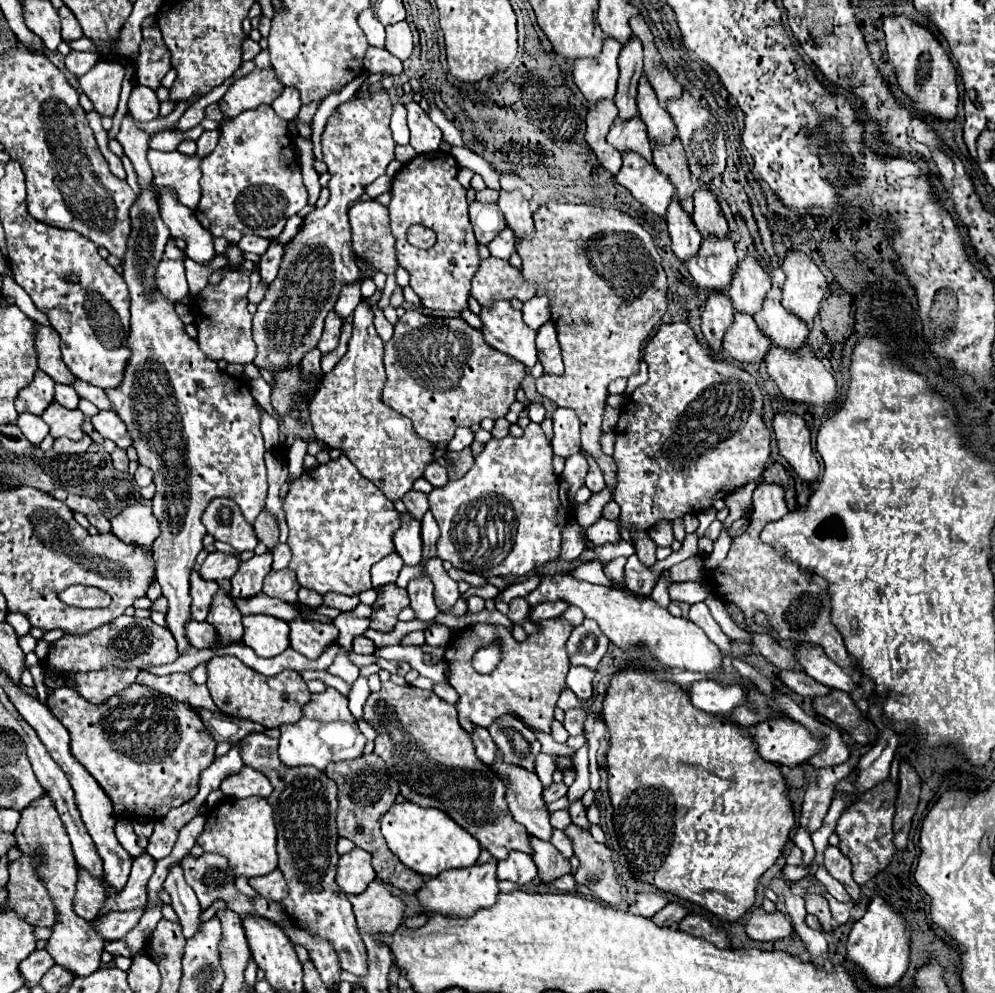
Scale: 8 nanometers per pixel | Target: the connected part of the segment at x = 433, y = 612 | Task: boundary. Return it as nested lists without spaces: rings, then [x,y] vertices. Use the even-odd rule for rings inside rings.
[[[426,573],[412,579],[408,583],[408,595],[410,595],[410,607],[416,611],[416,619],[420,621],[432,621],[438,615],[438,607],[434,603],[434,585]]]

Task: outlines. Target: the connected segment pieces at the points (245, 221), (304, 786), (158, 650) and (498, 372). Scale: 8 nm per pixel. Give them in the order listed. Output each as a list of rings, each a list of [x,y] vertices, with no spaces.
[[[260,105],[256,109],[240,113],[228,123],[222,123],[220,133],[222,137],[216,149],[200,163],[202,197],[194,211],[196,219],[214,237],[224,237],[230,243],[238,243],[244,235],[258,235],[264,239],[280,237],[286,219],[296,215],[308,203],[308,191],[302,183],[302,173],[298,157],[294,153],[292,135],[288,133],[288,121],[280,119],[270,105]]]
[[[250,733],[240,741],[240,755],[248,767],[264,773],[274,791],[268,803],[274,807],[274,819],[278,829],[278,869],[288,883],[288,897],[282,901],[288,917],[334,945],[344,971],[362,977],[368,973],[368,951],[358,931],[352,903],[346,893],[336,885],[338,853],[336,843],[340,839],[336,831],[336,783],[316,767],[284,767],[276,755],[278,739],[264,733]]]
[[[120,615],[112,623],[96,627],[90,635],[64,635],[60,641],[50,645],[50,653],[44,659],[44,665],[58,673],[66,675],[70,671],[96,671],[106,665],[114,667],[144,667],[144,665],[164,665],[174,663],[178,659],[176,641],[166,627],[156,625],[152,619],[138,619]]]
[[[408,309],[394,325],[394,335],[386,343],[384,365],[388,373],[384,403],[408,417],[416,433],[430,443],[450,441],[458,427],[478,425],[484,417],[504,417],[516,401],[516,389],[526,375],[526,367],[520,361],[488,347],[484,335],[472,329],[464,319],[434,319],[422,315],[418,309]]]

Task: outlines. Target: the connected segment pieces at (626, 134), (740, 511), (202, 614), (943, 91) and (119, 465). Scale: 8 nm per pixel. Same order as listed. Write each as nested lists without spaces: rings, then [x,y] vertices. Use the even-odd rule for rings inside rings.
[[[632,117],[628,121],[616,119],[608,133],[608,143],[616,147],[620,153],[636,151],[648,161],[652,159],[652,147],[648,139],[648,131],[644,127],[644,121],[640,117]]]
[[[746,483],[746,485],[738,487],[736,491],[732,491],[730,495],[726,495],[726,507],[730,507],[730,515],[722,523],[724,531],[728,531],[734,521],[738,521],[738,519],[744,517],[744,509],[752,503],[752,491],[754,489],[756,489],[756,483]]]
[[[192,571],[190,595],[192,595],[192,617],[196,621],[206,621],[206,615],[216,591],[218,591],[218,583],[206,581],[198,575],[198,571]]]
[[[888,15],[884,19],[888,61],[892,63],[900,89],[914,101],[914,109],[922,113],[932,113],[940,119],[954,119],[958,107],[958,85],[956,69],[936,39],[932,31],[914,17],[908,15]]]
[[[114,449],[114,453],[112,453],[112,463],[114,463],[114,467],[118,469],[118,471],[122,471],[122,473],[128,473],[128,457],[126,457],[126,451],[124,449]]]

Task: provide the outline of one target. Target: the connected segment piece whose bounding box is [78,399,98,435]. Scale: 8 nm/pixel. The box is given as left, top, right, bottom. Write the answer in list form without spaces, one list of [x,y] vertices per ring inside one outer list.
[[[80,399],[78,409],[84,413],[84,431],[86,431],[86,435],[90,435],[90,433],[94,431],[94,427],[92,427],[92,417],[98,413],[98,409],[96,409],[90,401],[86,401],[86,399]]]

